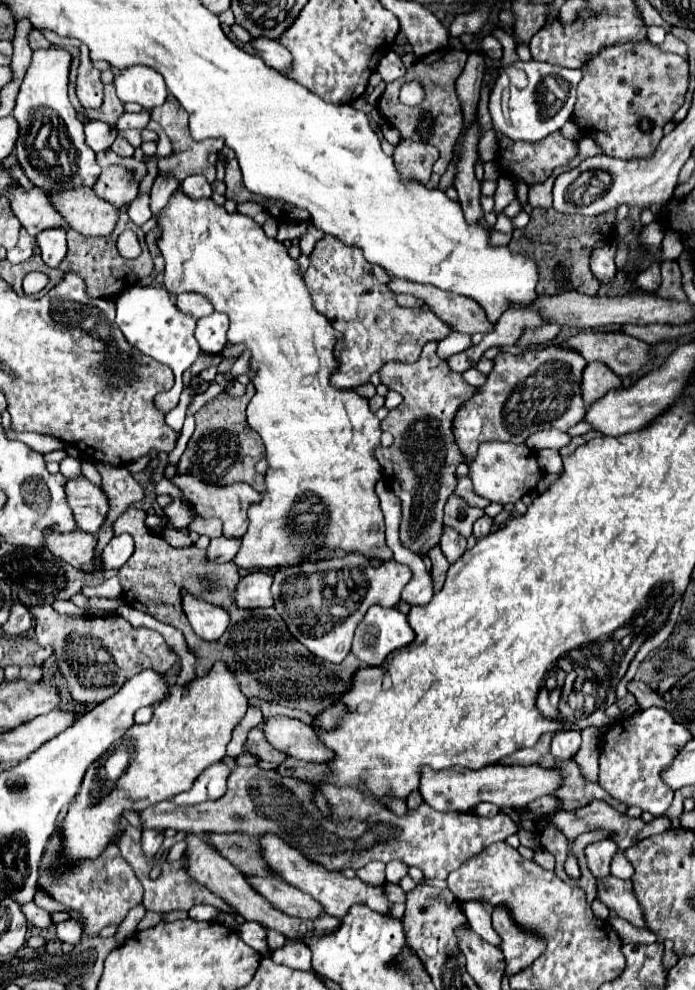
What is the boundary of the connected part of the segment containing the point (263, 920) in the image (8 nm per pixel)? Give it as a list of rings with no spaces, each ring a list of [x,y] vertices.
[[[188,835],[186,841],[188,841],[188,851],[186,851],[186,855],[188,855],[188,859],[190,859],[190,861],[188,861],[188,873],[190,873],[196,881],[200,881],[200,883],[204,883],[206,887],[210,887],[212,893],[216,893],[216,895],[220,895],[222,899],[226,899],[226,903],[230,903],[246,921],[256,921],[256,923],[260,923],[260,925],[266,927],[266,929],[274,929],[274,931],[286,935],[288,939],[298,939],[298,935],[326,935],[326,931],[334,931],[334,927],[338,927],[340,919],[330,917],[330,915],[322,915],[322,917],[316,919],[316,921],[308,921],[308,919],[290,917],[290,915],[278,911],[276,907],[272,907],[266,899],[262,899],[262,895],[258,895],[258,893],[250,887],[250,883],[246,881],[246,877],[244,877],[228,859],[224,859],[218,851],[206,847],[206,843],[202,841],[202,835]]]

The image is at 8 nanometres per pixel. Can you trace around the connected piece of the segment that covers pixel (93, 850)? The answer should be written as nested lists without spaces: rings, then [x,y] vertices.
[[[216,663],[206,677],[198,677],[190,685],[172,685],[170,695],[154,709],[152,721],[146,725],[132,725],[122,737],[122,743],[128,743],[132,749],[132,759],[116,781],[106,777],[106,757],[100,757],[88,767],[78,795],[70,801],[60,821],[64,861],[76,863],[82,859],[98,859],[110,843],[120,839],[124,831],[120,819],[126,811],[140,813],[148,805],[188,791],[194,779],[210,767],[210,763],[224,759],[232,729],[244,717],[246,709],[248,699],[242,695],[234,675],[224,663]]]

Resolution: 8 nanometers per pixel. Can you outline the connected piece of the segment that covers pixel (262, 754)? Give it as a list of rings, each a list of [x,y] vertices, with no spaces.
[[[256,727],[256,729],[252,729],[252,731],[248,733],[248,747],[250,747],[250,753],[254,753],[256,757],[260,757],[262,761],[282,763],[282,759],[288,757],[286,753],[274,749],[274,747],[268,743],[268,739],[266,739],[266,735],[264,735],[264,731],[262,731],[260,727]]]

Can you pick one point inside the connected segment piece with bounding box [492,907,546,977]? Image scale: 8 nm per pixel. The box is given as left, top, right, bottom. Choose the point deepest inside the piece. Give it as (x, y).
(520, 949)

